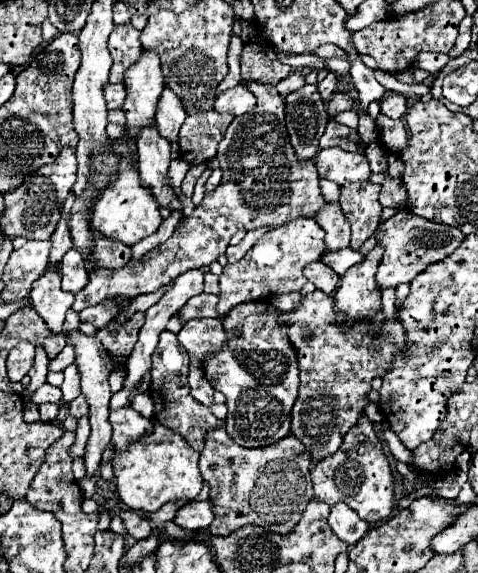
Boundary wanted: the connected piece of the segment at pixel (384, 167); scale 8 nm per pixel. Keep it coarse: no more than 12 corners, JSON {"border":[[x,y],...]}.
{"border":[[370,142],[366,158],[374,174],[388,174],[386,152],[378,142]]}

